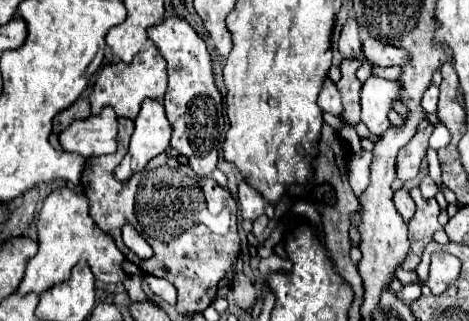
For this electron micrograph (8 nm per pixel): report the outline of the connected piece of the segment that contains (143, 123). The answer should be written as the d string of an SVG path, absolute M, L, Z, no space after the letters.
M143 100L141 112L135 118L135 132L131 136L131 146L123 162L115 168L119 180L129 180L135 172L141 172L147 162L169 148L171 122L165 116L165 108L157 100Z

